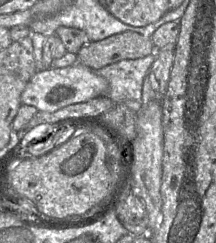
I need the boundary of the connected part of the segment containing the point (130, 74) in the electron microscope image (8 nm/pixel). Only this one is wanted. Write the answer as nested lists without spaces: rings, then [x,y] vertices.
[[[156,52],[153,53],[153,54],[147,55],[143,58],[121,60],[119,62],[107,65],[107,66],[101,68],[101,69],[97,69],[97,70],[92,69],[92,72],[94,74],[102,76],[105,79],[107,79],[108,84],[109,84],[109,86],[106,90],[106,95],[101,95],[101,96],[108,97],[114,103],[120,103],[120,102],[124,102],[124,101],[127,101],[127,100],[141,101],[142,90],[143,90],[143,81],[144,81],[144,78],[145,78],[149,68],[151,67],[151,65],[155,61],[155,58],[156,58]]]

